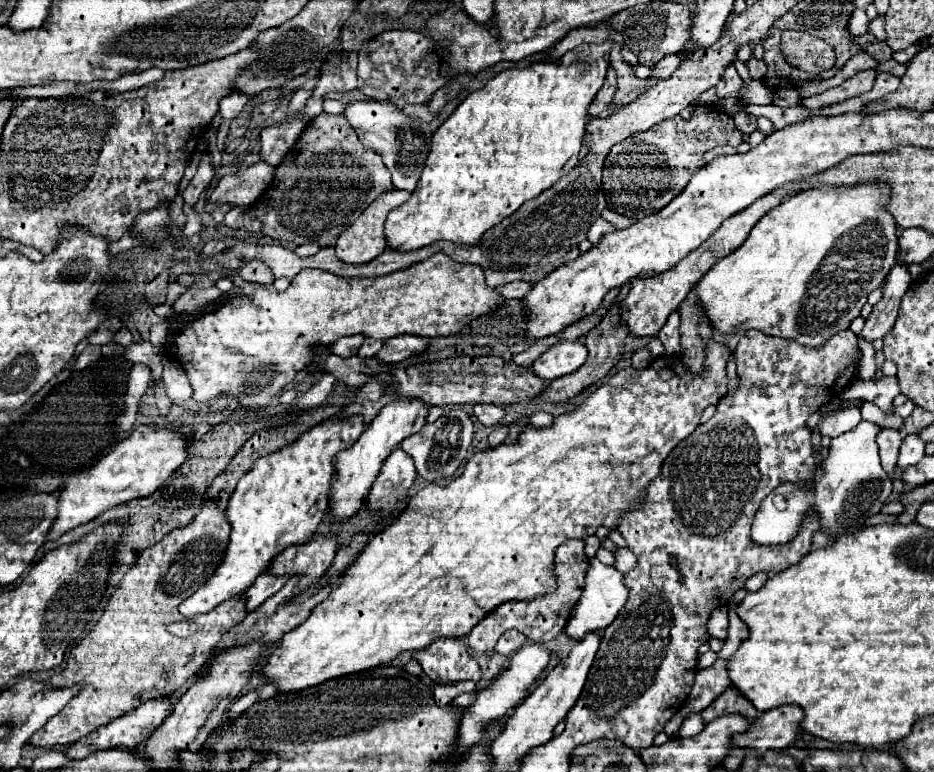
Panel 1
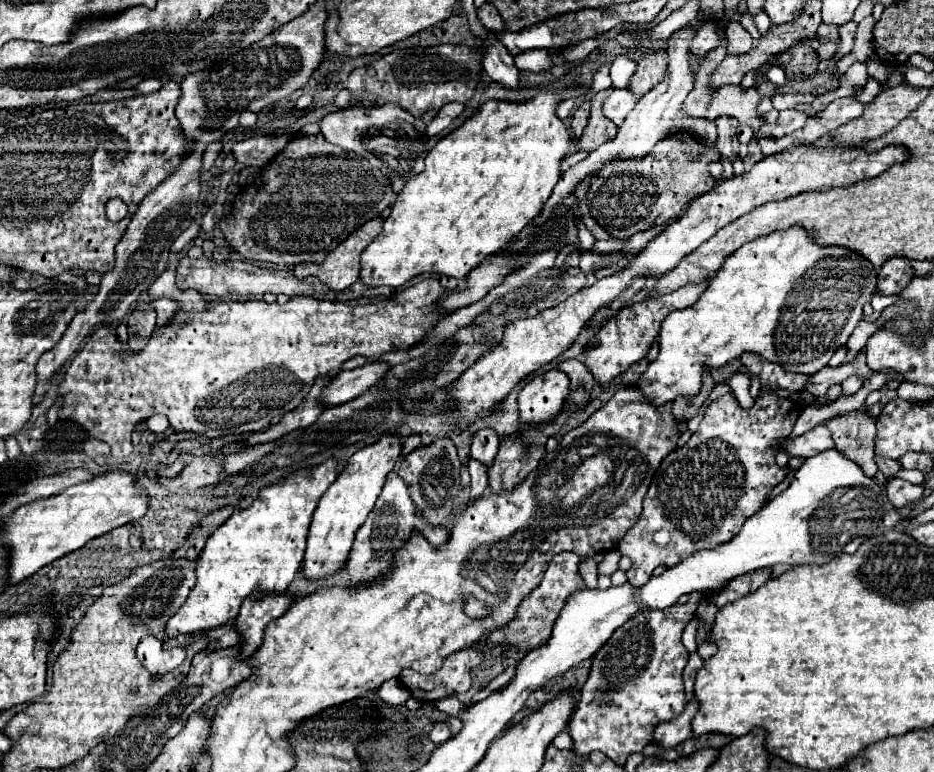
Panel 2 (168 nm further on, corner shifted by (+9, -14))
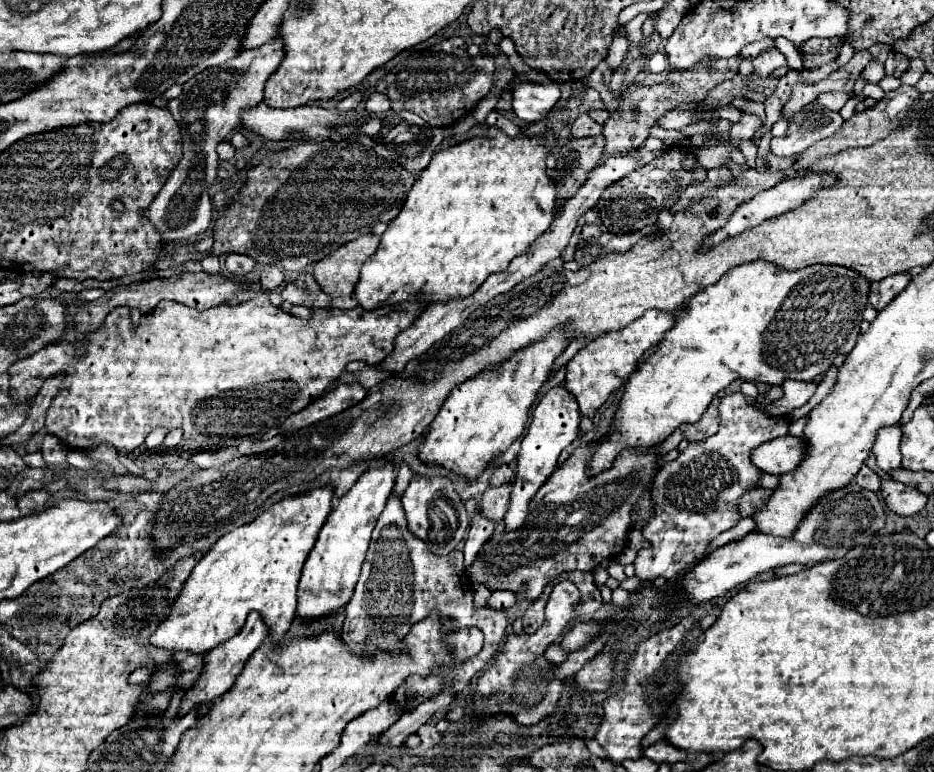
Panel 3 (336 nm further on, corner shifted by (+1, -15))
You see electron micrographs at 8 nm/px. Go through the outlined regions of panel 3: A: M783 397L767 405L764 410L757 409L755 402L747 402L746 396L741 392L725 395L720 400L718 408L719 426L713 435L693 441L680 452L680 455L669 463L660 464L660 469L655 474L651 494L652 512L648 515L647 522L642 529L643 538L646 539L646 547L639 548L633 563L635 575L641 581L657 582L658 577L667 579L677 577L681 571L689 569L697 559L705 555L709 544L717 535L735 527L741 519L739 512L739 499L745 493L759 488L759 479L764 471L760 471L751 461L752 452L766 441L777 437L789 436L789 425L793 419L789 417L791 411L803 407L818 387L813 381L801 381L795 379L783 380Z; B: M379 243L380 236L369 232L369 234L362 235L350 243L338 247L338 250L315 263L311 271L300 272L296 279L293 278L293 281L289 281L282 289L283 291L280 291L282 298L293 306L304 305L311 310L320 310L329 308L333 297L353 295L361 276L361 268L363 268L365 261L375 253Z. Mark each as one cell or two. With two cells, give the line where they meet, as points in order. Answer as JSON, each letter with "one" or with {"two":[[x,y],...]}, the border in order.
{"A":{"two":[[763,410],[772,415],[788,414]]},"B":{"two":[[311,271],[314,281],[318,286],[332,297]]}}

